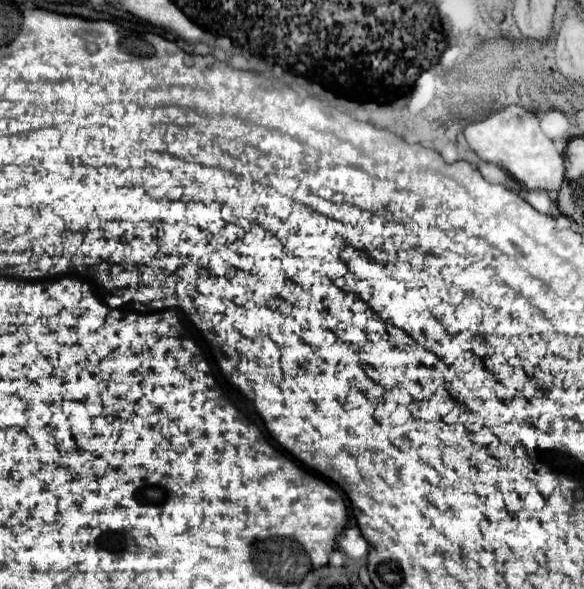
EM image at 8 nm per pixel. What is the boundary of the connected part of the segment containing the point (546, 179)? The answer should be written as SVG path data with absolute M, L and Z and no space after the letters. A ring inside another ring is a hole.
M508 105L490 117L470 123L464 129L464 137L470 149L488 163L494 163L506 169L516 181L520 181L528 191L530 189L544 189L544 191L558 191L564 181L564 157L554 147L552 139L548 139L542 129L536 113L520 107Z

